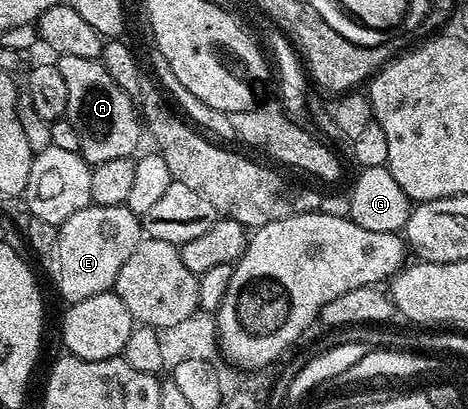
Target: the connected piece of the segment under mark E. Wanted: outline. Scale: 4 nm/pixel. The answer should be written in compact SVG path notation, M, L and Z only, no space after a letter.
M90 205L75 216L67 216L57 227L60 251L60 273L55 279L57 290L72 304L113 290L119 268L127 264L131 252L143 237L143 222L129 207Z

